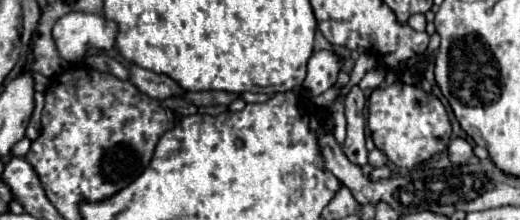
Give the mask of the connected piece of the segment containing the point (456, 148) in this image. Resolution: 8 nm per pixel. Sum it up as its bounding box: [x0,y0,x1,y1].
[449,138,473,164]

